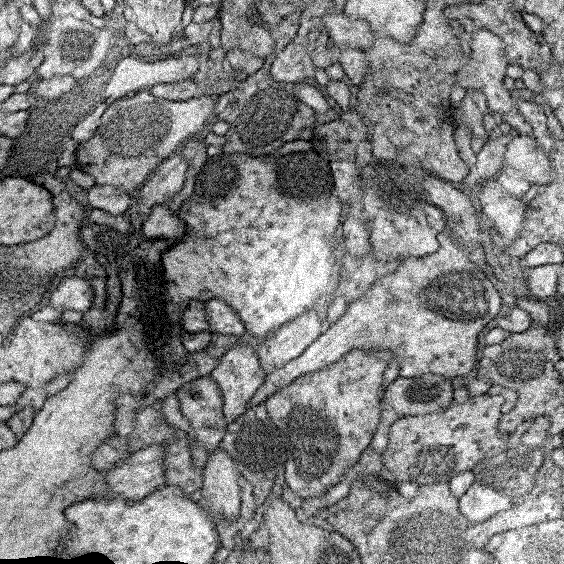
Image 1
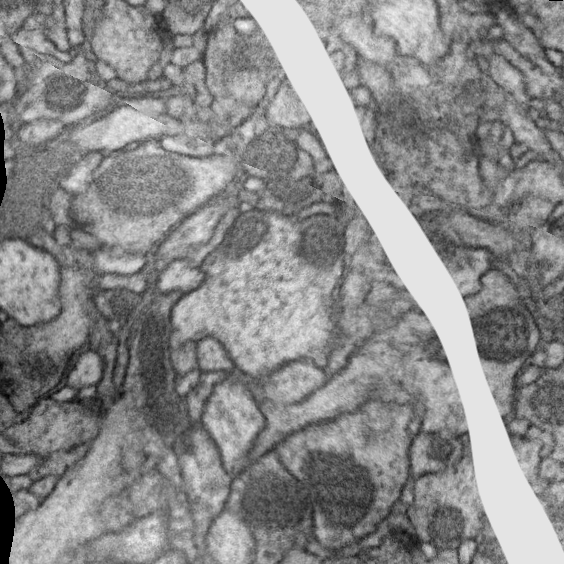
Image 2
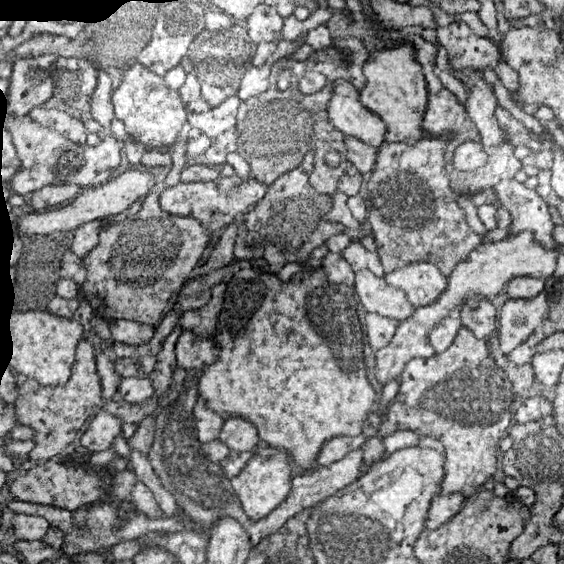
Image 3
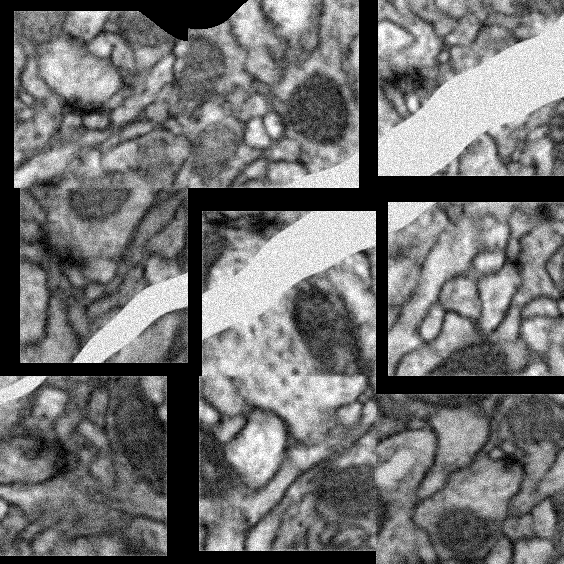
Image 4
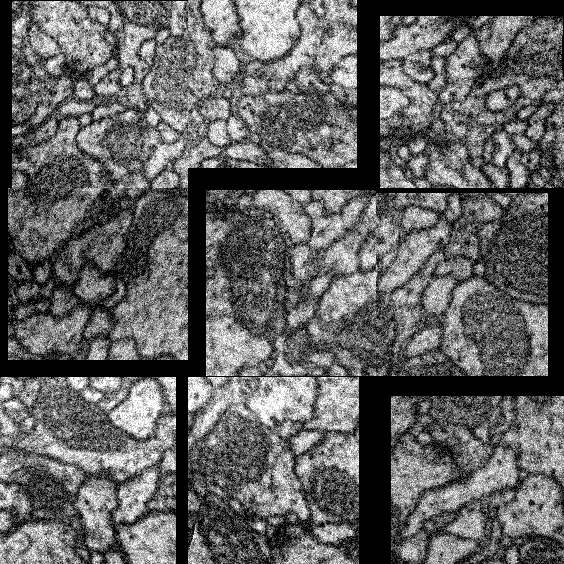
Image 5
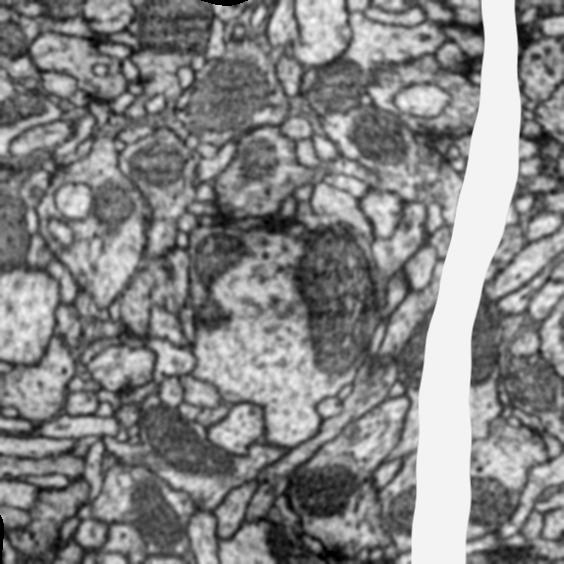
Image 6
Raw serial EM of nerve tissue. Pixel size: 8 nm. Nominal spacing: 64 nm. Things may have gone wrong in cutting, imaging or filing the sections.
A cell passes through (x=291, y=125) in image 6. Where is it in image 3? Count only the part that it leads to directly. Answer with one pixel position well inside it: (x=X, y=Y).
(x=349, y=185)

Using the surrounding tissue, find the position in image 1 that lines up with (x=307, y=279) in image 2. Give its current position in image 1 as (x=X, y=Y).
(x=303, y=221)

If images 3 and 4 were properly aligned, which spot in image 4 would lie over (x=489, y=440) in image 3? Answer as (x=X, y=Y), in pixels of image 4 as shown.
(x=481, y=413)

